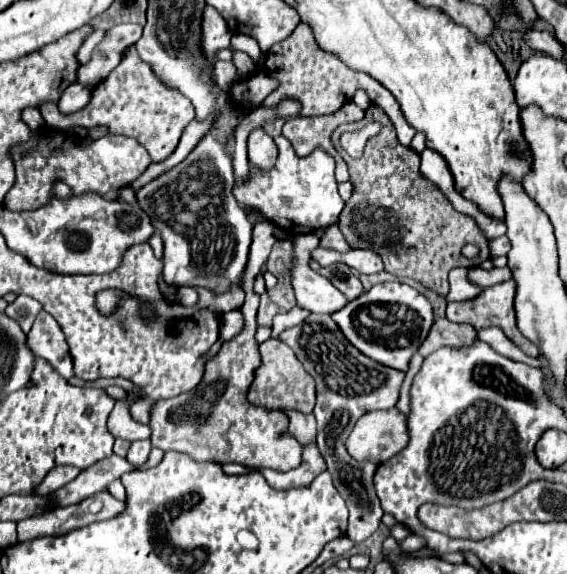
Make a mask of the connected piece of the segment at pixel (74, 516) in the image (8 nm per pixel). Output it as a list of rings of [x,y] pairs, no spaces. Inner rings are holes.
[[[115,480],[105,492],[99,492],[95,496],[89,496],[85,498],[83,502],[77,502],[77,504],[71,504],[71,506],[63,506],[63,508],[53,508],[41,516],[31,516],[31,518],[25,518],[21,522],[17,522],[17,539],[18,542],[24,542],[32,540],[40,536],[59,536],[59,534],[67,534],[75,528],[83,528],[83,526],[89,526],[91,522],[99,522],[99,520],[111,520],[119,514],[123,514],[123,510],[127,508],[125,502],[119,502],[119,500],[125,500],[125,488],[119,480]]]

